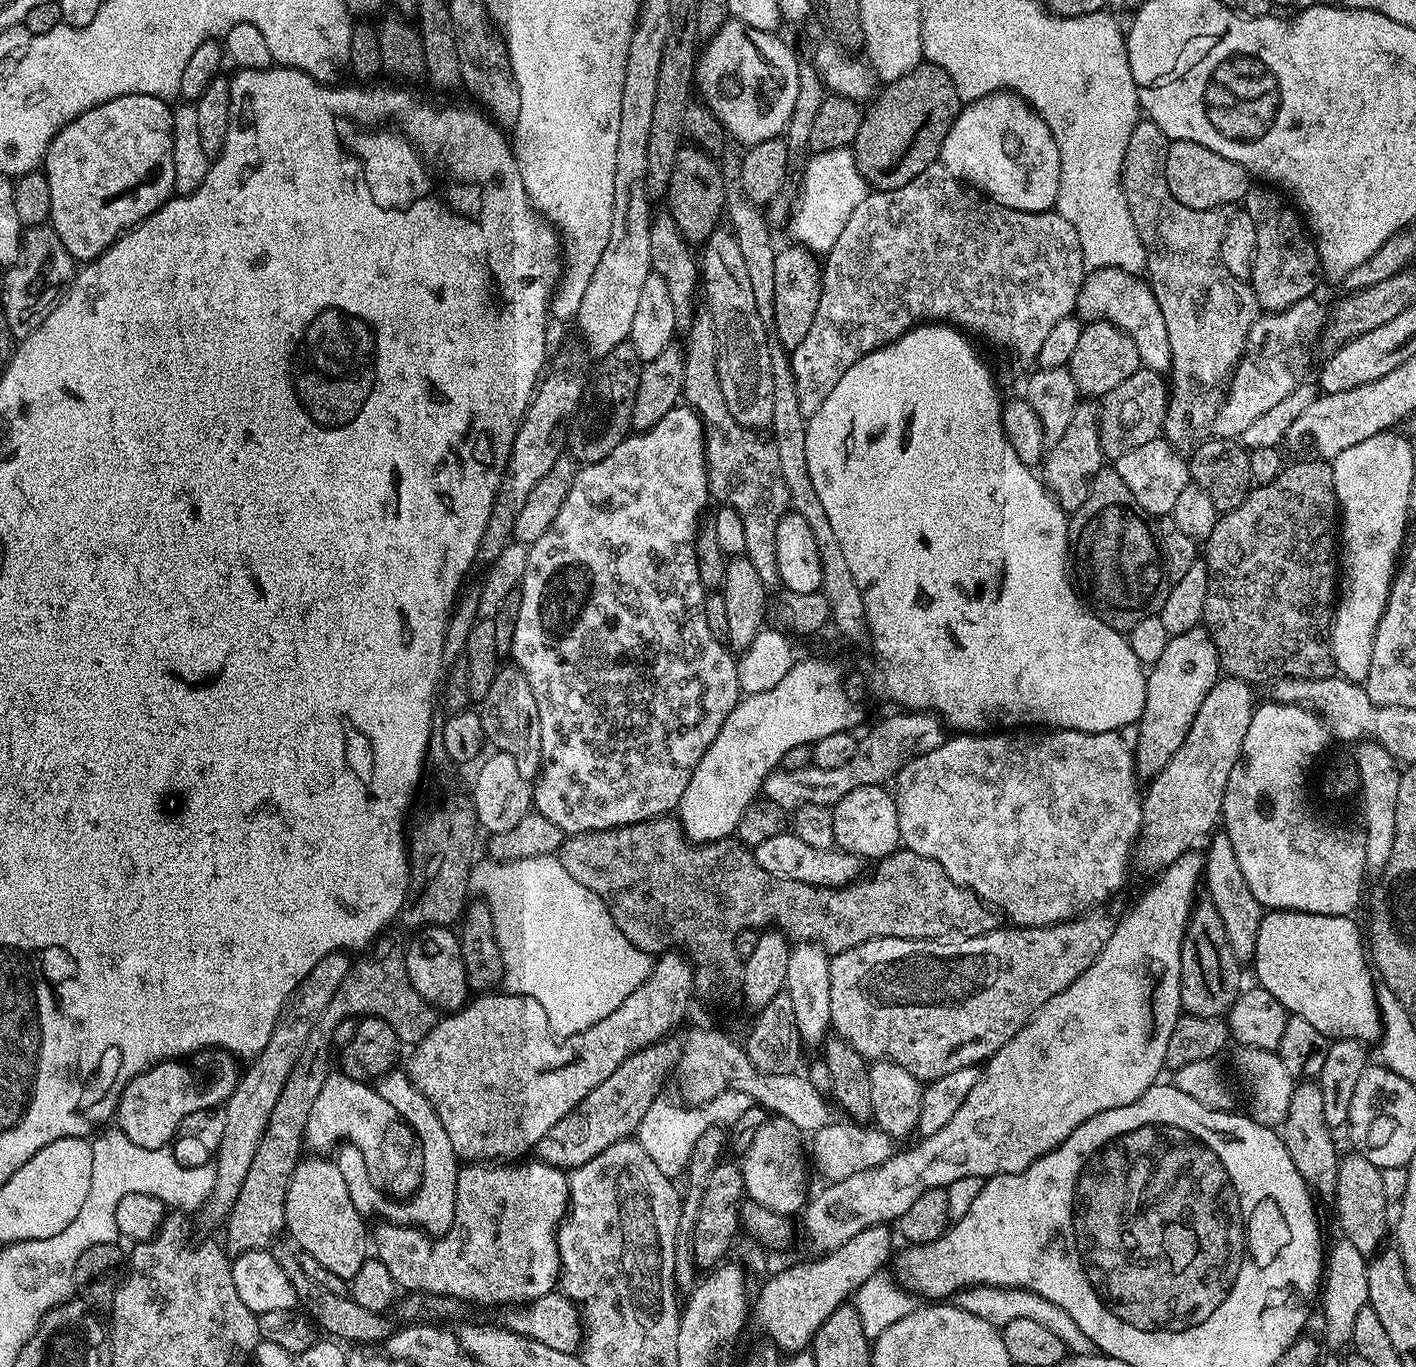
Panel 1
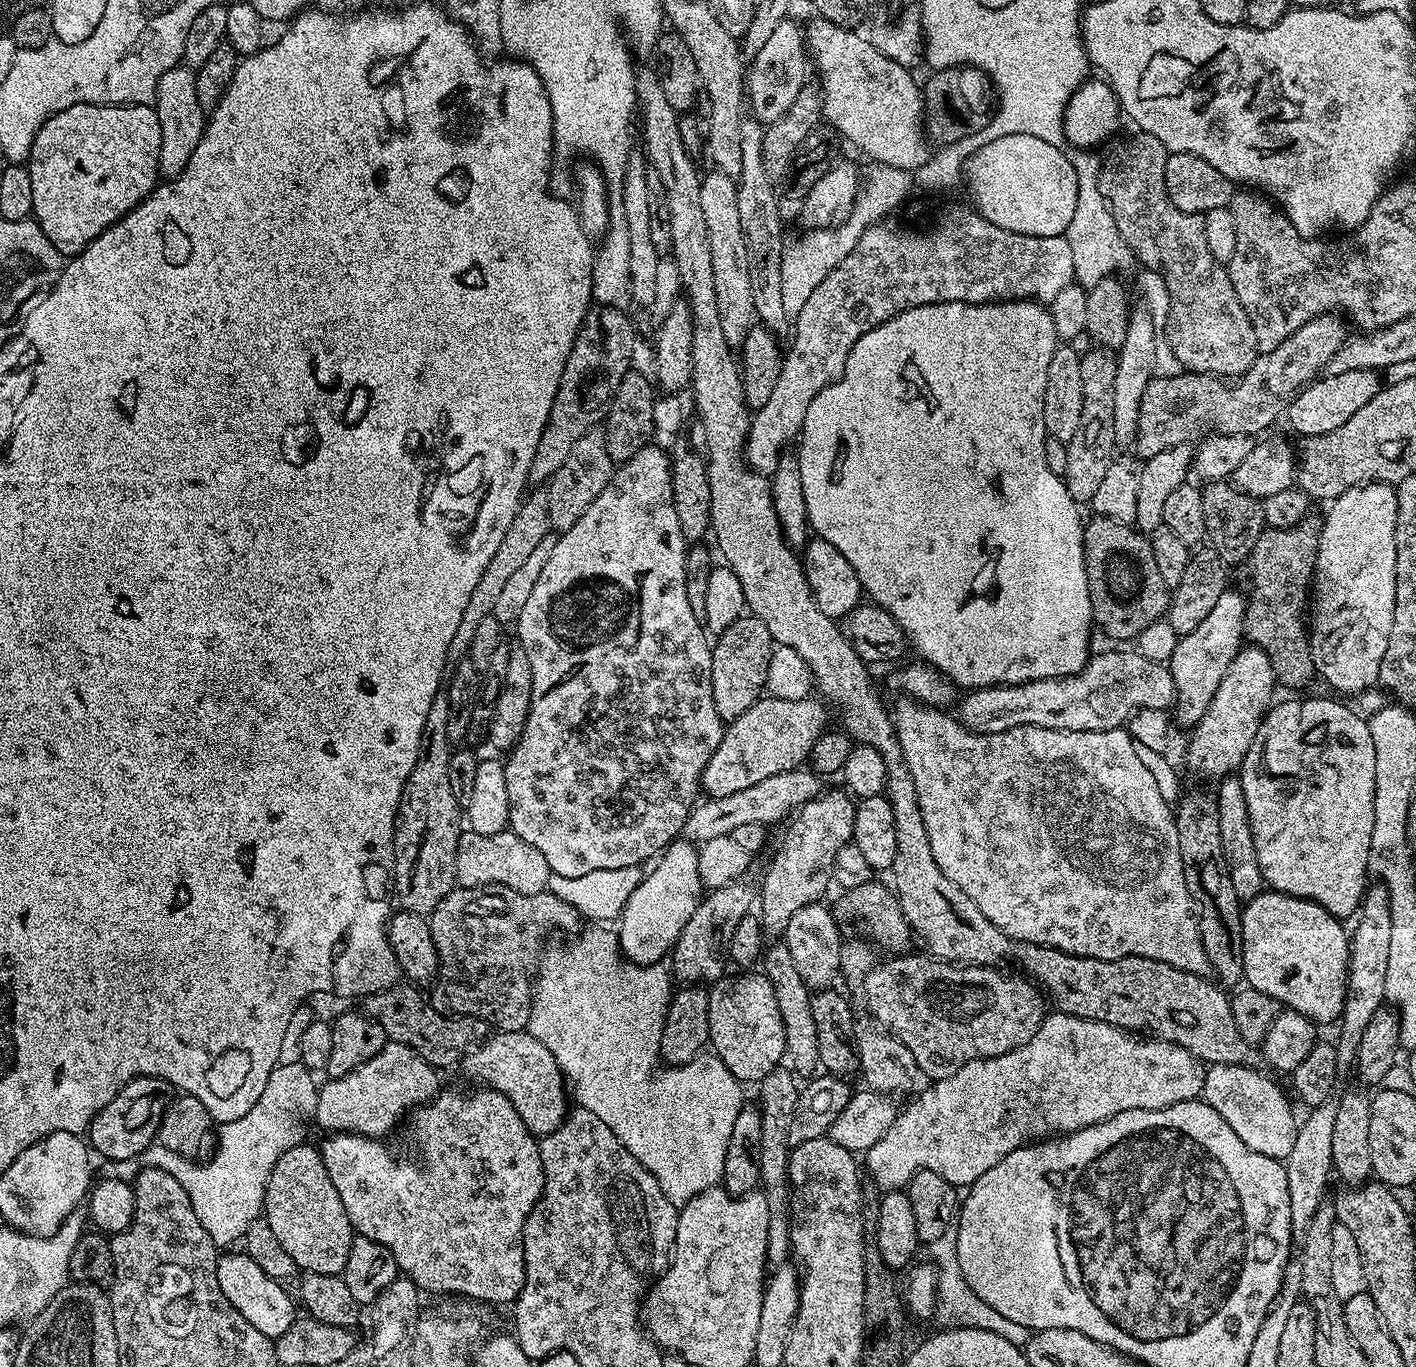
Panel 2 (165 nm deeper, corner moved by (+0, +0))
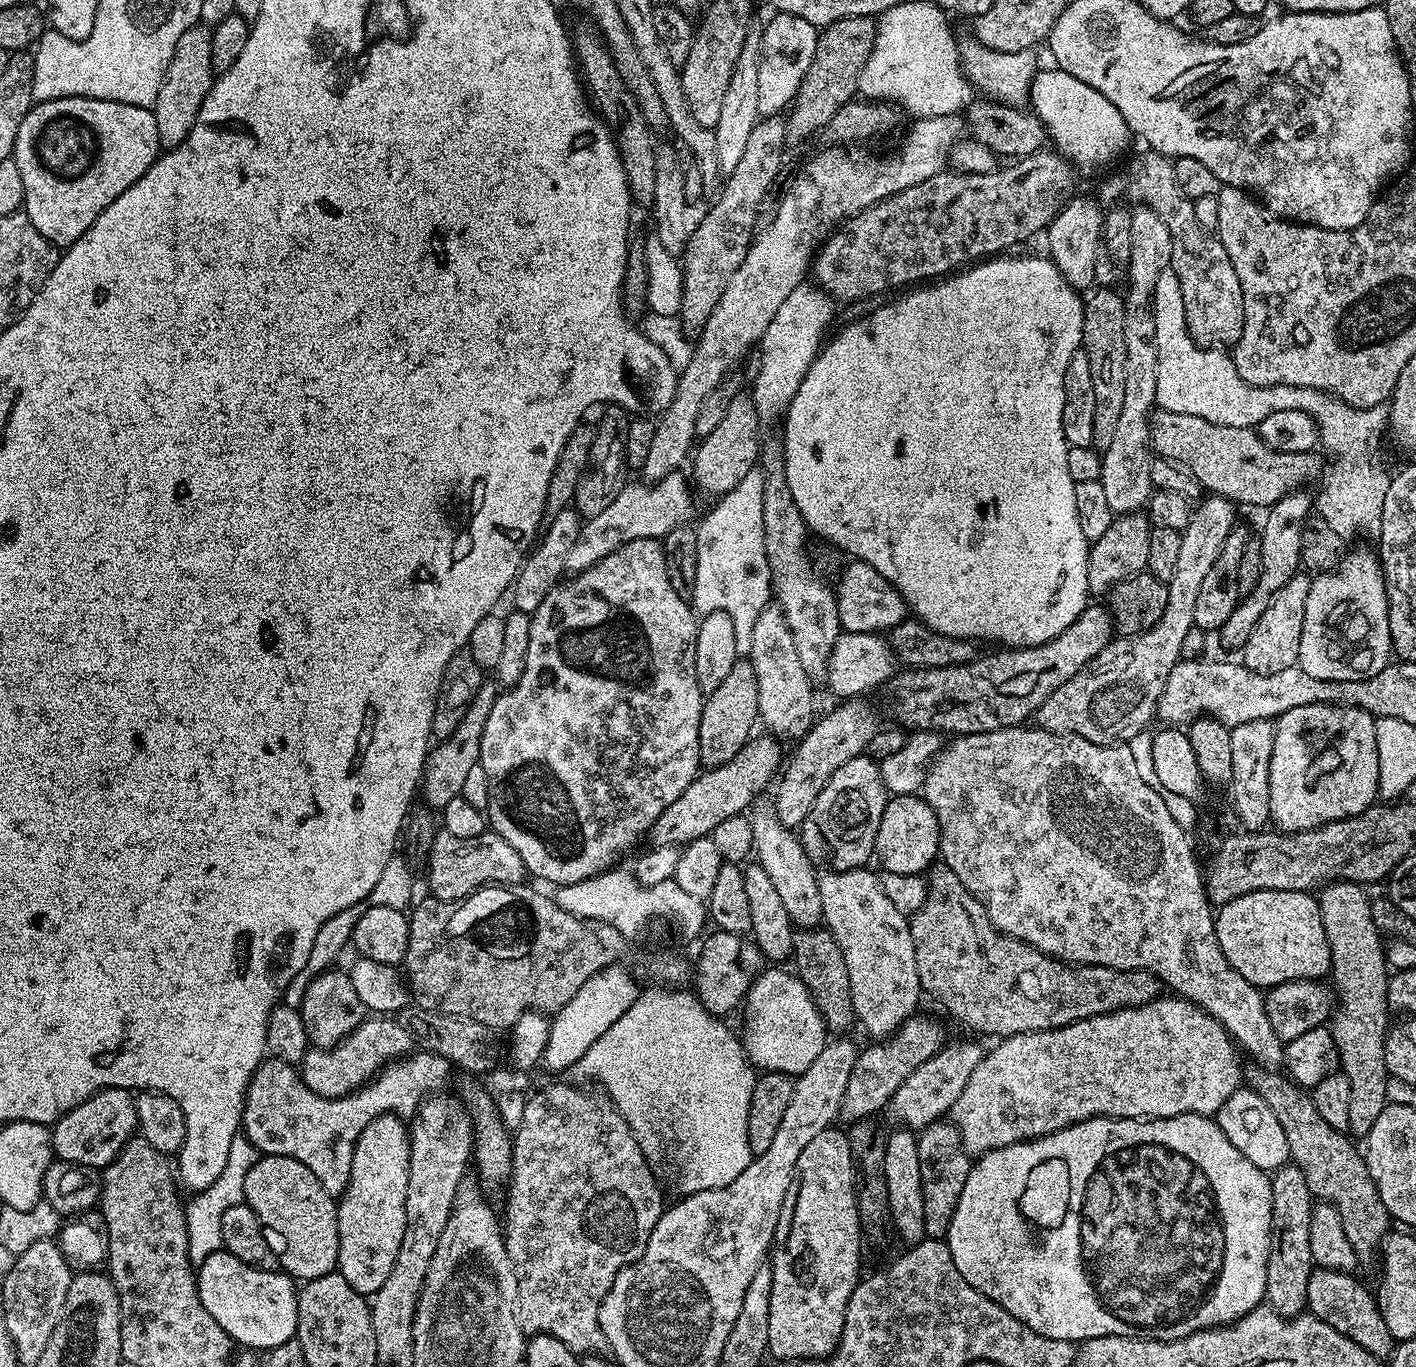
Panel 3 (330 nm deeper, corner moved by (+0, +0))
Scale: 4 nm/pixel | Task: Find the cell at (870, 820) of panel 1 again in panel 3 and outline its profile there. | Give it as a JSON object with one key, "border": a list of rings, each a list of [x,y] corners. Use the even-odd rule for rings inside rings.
{"border":[[[919,795],[892,796],[886,810],[882,810],[882,822],[878,822],[878,838],[875,855],[880,856],[880,868],[894,874],[921,875],[931,869],[940,850],[940,827],[934,810]]]}

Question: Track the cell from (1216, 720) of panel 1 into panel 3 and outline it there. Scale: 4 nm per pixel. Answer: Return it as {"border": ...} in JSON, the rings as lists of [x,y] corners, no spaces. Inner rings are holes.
{"border":[[[1297,574],[1270,598],[1270,606],[1262,610],[1262,618],[1254,622],[1250,638],[1242,649],[1242,663],[1251,672],[1278,674],[1278,670],[1297,667],[1298,646],[1302,642],[1302,618],[1306,614],[1306,594],[1310,594],[1311,579],[1307,575]]]}

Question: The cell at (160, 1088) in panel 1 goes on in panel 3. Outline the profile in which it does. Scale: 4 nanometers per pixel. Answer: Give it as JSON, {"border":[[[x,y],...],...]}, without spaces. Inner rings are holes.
{"border":[[[103,1088],[86,1098],[86,1102],[74,1106],[74,1110],[51,1125],[50,1131],[55,1159],[103,1170],[116,1161],[124,1143],[137,1135],[136,1101],[133,1093],[126,1088]]]}

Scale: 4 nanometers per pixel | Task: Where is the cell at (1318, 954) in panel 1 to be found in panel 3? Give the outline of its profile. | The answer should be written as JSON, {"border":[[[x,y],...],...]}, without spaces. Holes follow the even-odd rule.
{"border":[[[1258,890],[1234,898],[1229,904],[1219,905],[1214,919],[1218,946],[1222,954],[1226,954],[1226,962],[1230,962],[1230,966],[1255,988],[1269,990],[1276,984],[1292,980],[1319,981],[1329,975],[1332,966],[1330,946],[1322,926],[1320,901],[1315,895],[1286,890]]]}

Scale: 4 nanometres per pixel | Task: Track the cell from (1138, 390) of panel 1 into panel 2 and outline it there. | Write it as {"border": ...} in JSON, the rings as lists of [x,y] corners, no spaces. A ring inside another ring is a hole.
{"border":[[[1339,313],[1314,317],[1274,350],[1259,353],[1252,366],[1232,381],[1195,372],[1154,376],[1139,403],[1136,439],[1139,459],[1148,459],[1168,452],[1174,446],[1190,444],[1213,434],[1261,435],[1260,432],[1283,417],[1296,393],[1311,383],[1327,367],[1337,350],[1347,343],[1350,332],[1344,323],[1347,326]]]}

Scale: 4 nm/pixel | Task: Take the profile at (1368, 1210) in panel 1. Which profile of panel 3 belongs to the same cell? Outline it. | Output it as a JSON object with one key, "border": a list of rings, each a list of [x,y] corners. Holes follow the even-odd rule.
{"border":[[[1337,880],[1319,889],[1322,926],[1326,930],[1326,942],[1330,946],[1330,980],[1336,983],[1334,996],[1338,1003],[1330,1020],[1334,1046],[1338,1050],[1342,1075],[1350,1082],[1350,1118],[1347,1131],[1353,1137],[1367,1137],[1370,1126],[1389,1104],[1386,1086],[1389,1074],[1386,1068],[1384,1041],[1390,1027],[1390,1009],[1387,986],[1390,967],[1385,960],[1385,943],[1375,929],[1371,917],[1369,894],[1359,884]]]}

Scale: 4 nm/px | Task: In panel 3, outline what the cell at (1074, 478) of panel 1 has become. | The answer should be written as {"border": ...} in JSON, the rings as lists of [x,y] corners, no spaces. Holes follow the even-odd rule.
{"border":[[[1096,286],[1083,297],[1082,350],[1090,358],[1090,378],[1094,378],[1094,438],[1092,447],[1103,450],[1114,442],[1122,401],[1126,395],[1126,318],[1124,296],[1112,288]]]}

